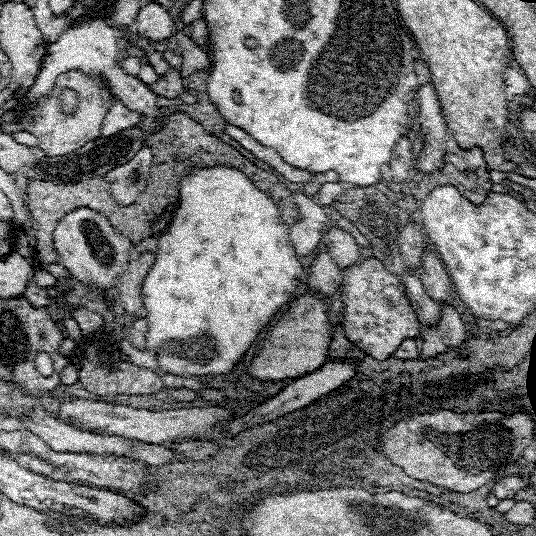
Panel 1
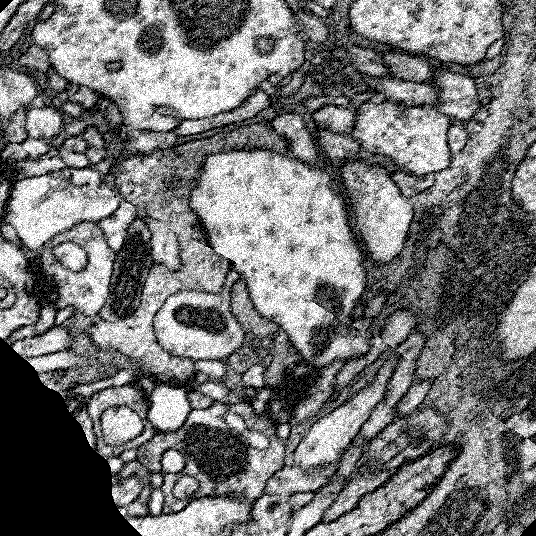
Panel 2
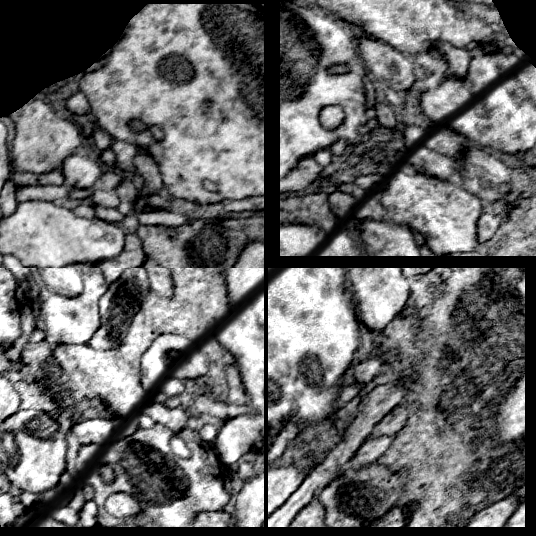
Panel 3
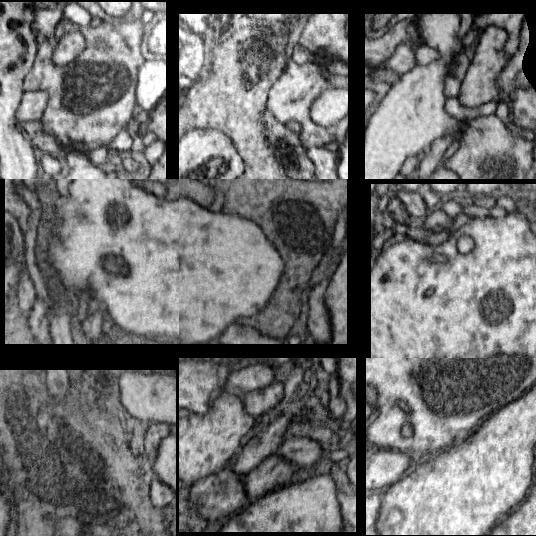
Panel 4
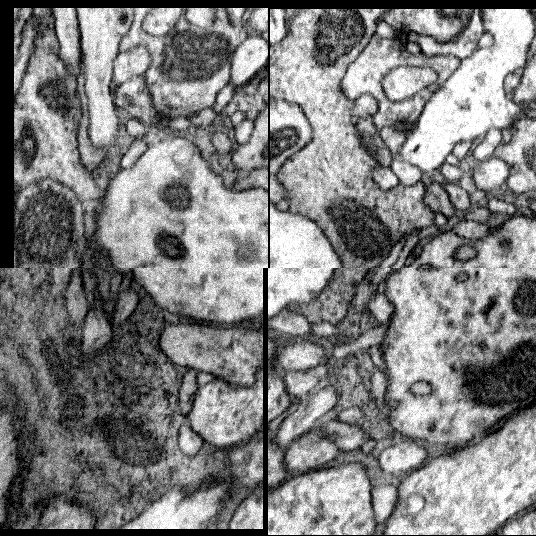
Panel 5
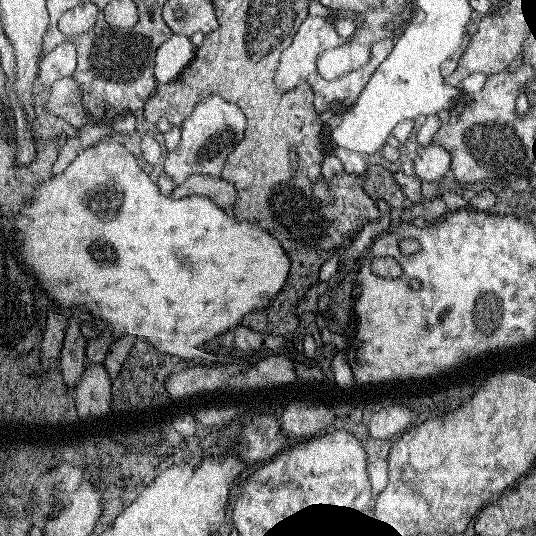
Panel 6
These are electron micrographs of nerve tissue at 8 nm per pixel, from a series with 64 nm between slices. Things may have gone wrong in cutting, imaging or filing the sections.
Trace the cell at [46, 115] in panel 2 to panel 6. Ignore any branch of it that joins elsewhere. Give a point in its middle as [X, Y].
[432, 164]

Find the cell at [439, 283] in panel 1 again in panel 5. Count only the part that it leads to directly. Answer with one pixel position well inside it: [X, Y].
[314, 449]

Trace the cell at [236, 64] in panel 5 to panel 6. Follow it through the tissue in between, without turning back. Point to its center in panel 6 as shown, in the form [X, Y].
[176, 53]

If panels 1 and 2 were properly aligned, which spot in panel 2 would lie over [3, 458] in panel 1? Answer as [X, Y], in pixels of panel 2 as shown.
[304, 530]

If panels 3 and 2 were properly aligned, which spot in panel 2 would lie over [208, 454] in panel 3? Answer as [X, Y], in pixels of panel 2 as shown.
[261, 421]

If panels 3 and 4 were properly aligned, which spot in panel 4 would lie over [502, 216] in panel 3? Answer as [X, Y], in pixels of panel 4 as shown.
[164, 512]

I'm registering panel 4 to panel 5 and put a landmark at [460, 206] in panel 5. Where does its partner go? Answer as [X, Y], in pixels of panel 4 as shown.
[417, 212]

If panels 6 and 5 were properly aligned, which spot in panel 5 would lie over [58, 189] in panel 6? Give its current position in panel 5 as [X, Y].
[126, 178]

